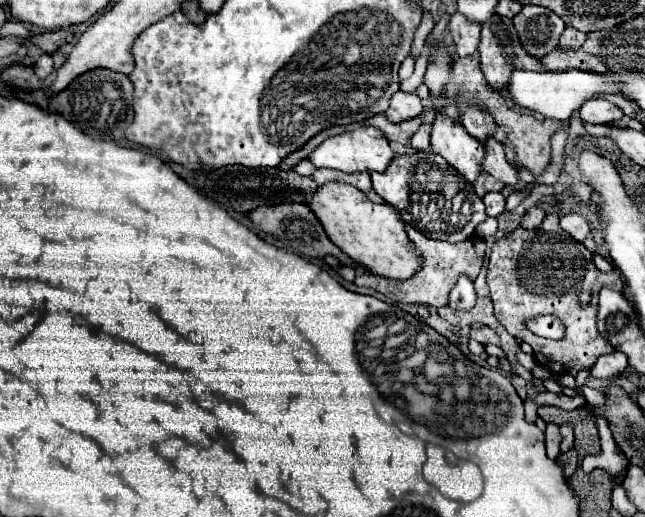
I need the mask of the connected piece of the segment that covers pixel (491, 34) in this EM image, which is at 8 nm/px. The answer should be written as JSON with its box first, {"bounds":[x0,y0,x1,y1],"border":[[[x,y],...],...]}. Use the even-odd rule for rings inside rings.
{"bounds":[479,14,547,92],"border":[[[493,14],[493,18],[489,18],[489,22],[483,24],[481,30],[481,42],[479,42],[479,56],[481,56],[481,70],[485,80],[489,82],[489,86],[497,92],[505,90],[505,82],[509,82],[509,74],[513,70],[547,70],[545,66],[541,66],[541,62],[533,56],[529,56],[523,46],[519,44],[517,32],[513,28],[511,18],[503,18],[499,14]]]}

